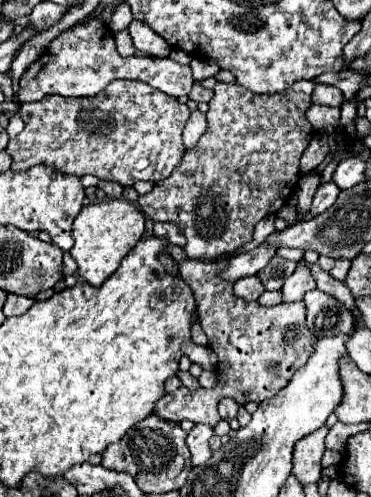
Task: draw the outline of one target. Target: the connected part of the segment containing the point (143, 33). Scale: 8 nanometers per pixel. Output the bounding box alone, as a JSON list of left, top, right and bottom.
[128,20,172,56]

